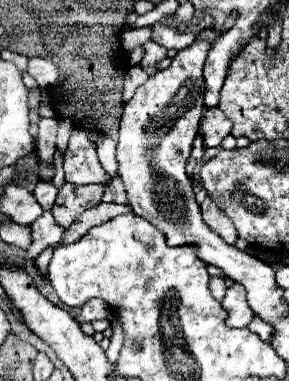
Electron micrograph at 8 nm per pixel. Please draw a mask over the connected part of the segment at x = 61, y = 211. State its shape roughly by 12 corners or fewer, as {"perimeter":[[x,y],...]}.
{"perimeter":[[65,184],[53,204],[55,224],[69,228],[101,202],[104,186]]}

